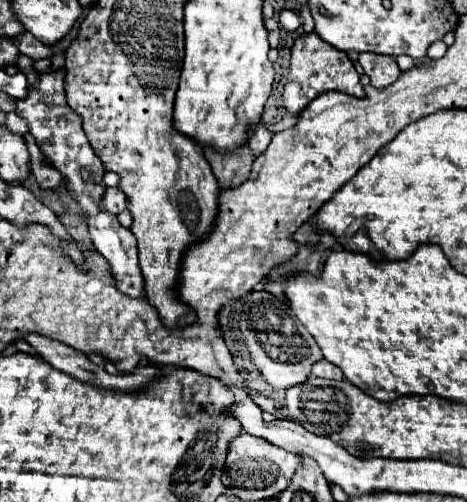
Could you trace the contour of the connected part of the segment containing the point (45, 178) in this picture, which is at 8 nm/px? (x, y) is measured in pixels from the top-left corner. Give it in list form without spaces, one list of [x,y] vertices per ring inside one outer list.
[[[25,134],[25,142],[29,146],[31,166],[33,166],[33,176],[37,180],[37,186],[41,190],[57,190],[57,188],[63,188],[63,182],[65,180],[61,178],[61,172],[57,172],[55,168],[43,164],[43,152],[35,144],[35,138],[31,134]]]

